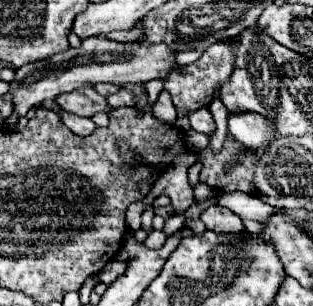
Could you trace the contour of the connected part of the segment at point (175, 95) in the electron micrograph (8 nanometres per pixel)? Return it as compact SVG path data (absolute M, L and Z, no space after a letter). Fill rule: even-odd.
M216 42L212 44L204 56L190 64L190 66L184 66L184 72L178 74L178 72L172 72L168 80L164 80L164 88L172 94L172 102L178 110L178 120L176 120L176 128L188 132L190 130L190 124L188 124L188 112L194 112L196 108L200 106L208 106L214 98L214 88L216 86L222 86L224 82L228 82L228 76L232 74L232 50L230 50L230 44L226 42Z

